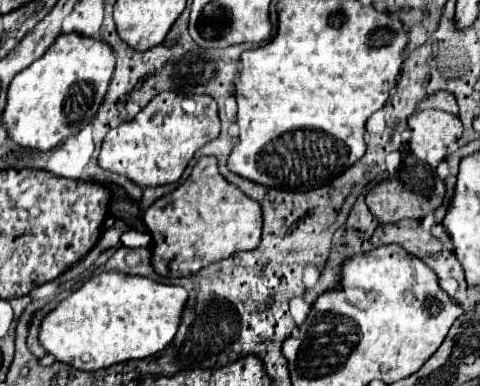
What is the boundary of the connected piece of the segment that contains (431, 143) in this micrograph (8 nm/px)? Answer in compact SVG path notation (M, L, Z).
M437 109L413 113L407 125L411 129L411 151L431 167L437 167L445 159L447 147L463 133L461 121L455 115Z

